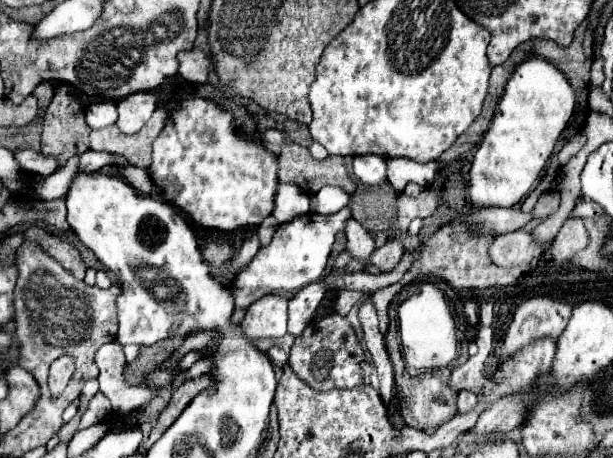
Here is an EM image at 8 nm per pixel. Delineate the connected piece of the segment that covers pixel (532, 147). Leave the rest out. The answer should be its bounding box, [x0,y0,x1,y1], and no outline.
[468,58,574,208]

